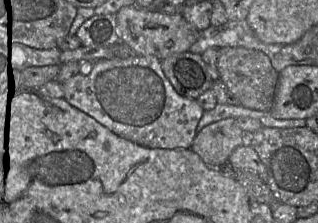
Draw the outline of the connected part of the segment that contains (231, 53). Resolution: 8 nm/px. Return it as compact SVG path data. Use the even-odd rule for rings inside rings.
M223 47L218 49L216 68L218 79L236 100L236 104L233 105L257 111L271 109L278 85L278 72L266 54L245 47Z

